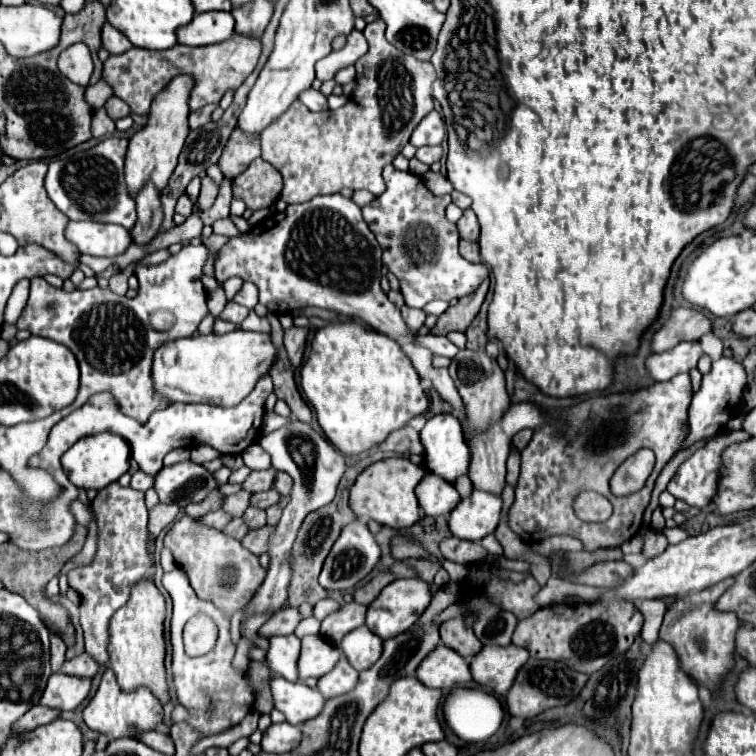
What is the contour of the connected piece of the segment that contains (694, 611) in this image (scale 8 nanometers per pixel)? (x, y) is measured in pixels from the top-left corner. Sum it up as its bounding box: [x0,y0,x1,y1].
[660,579,738,689]

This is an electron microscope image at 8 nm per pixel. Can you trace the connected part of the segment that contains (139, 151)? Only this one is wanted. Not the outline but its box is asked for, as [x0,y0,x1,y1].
[124,75,192,199]

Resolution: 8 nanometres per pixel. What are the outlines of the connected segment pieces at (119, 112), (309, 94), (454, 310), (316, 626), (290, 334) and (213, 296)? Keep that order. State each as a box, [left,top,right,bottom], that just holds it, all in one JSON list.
[[104,97,130,121],[302,89,328,111],[432,287,488,335],[294,619,321,639],[283,326,308,369],[207,289,228,315]]

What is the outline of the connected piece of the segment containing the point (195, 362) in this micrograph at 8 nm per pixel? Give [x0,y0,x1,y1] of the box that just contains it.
[152,329,276,407]

